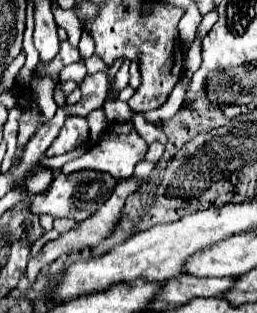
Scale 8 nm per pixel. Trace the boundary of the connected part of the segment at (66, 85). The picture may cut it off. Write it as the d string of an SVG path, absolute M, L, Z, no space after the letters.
M73 81L58 83L54 91L54 100L57 105L64 106L66 104L67 96L78 87L78 84Z

